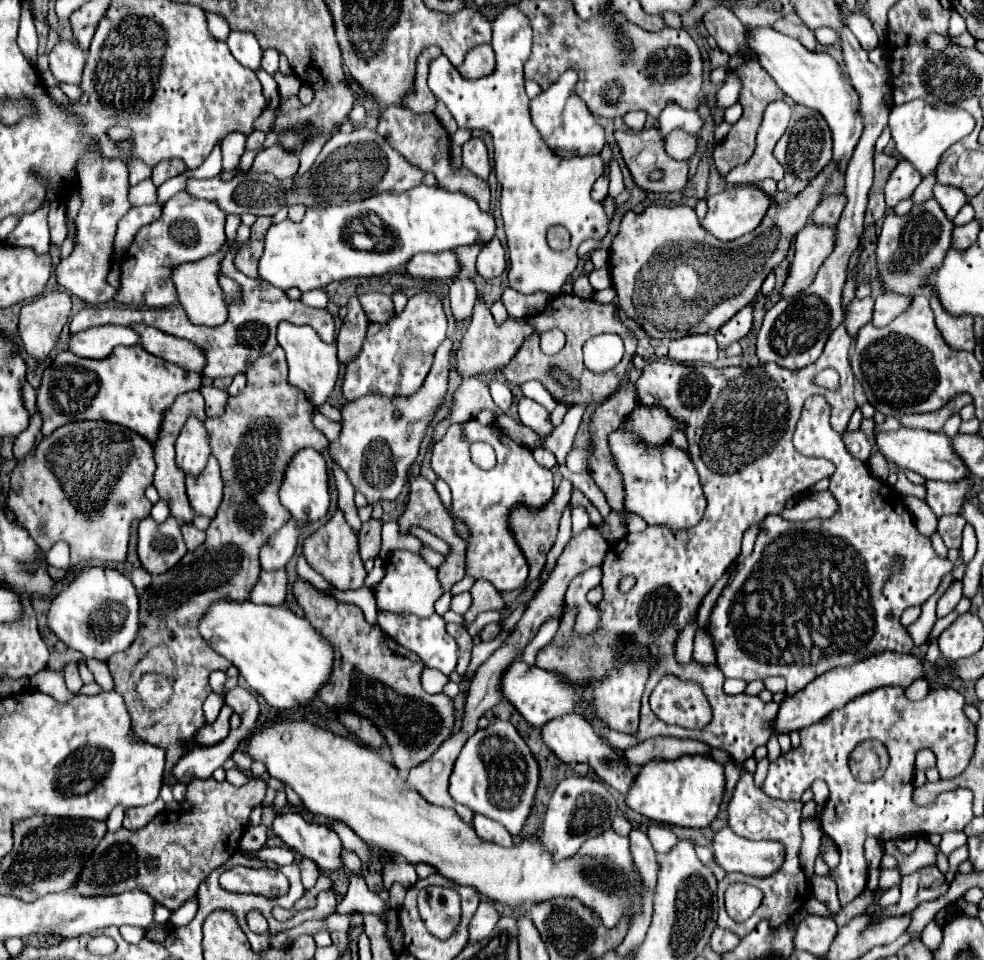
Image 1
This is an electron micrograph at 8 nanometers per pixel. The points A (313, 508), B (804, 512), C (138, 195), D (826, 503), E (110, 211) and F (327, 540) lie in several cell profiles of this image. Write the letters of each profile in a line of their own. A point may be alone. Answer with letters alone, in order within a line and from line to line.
A
B D
C
E
F

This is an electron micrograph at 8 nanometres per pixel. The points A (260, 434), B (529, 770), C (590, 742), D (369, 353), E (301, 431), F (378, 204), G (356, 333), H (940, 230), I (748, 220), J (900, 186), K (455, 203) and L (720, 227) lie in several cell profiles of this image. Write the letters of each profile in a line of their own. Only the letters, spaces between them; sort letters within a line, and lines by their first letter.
A E
B
C
D
F K
G
H
I L
J

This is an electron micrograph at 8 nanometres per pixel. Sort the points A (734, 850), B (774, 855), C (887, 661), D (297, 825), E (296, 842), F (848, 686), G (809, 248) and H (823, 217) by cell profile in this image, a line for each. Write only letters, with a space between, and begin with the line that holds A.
A B
C F
D E
G
H

